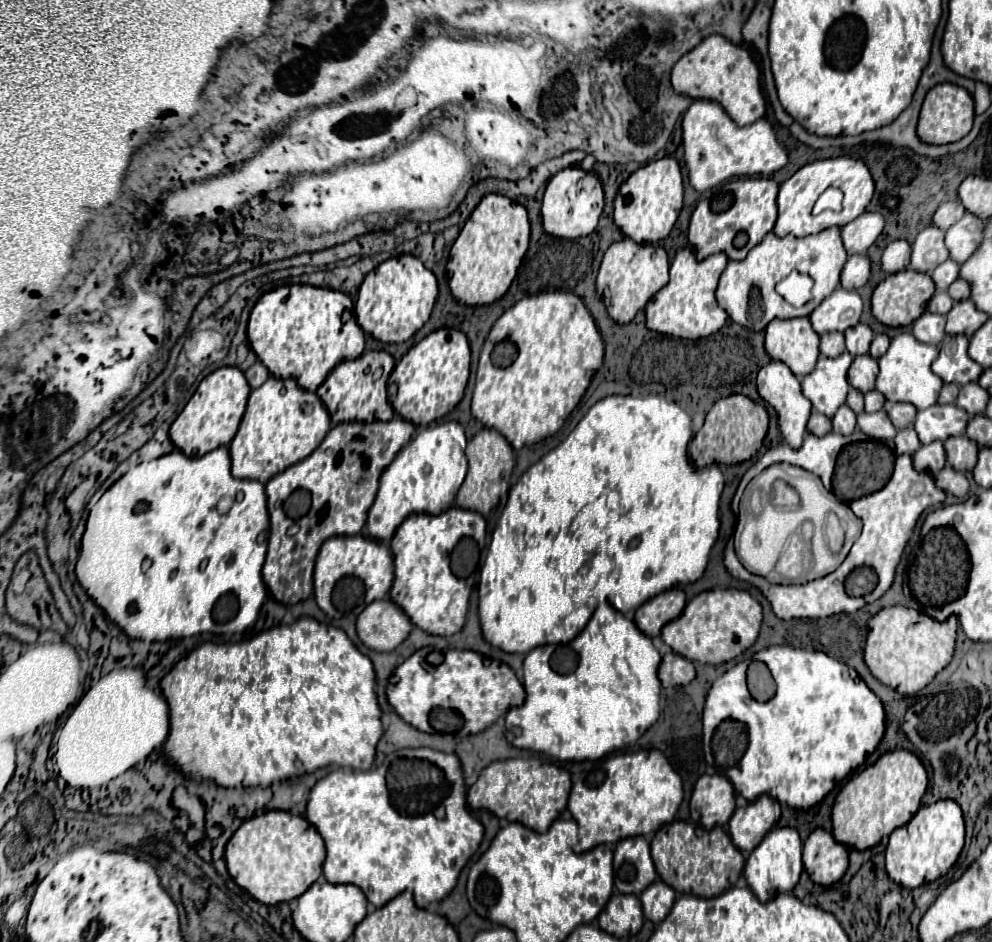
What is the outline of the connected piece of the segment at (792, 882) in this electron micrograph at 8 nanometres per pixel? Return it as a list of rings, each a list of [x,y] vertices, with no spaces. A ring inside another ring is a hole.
[[[772,828],[752,850],[744,866],[744,878],[760,902],[768,902],[776,894],[790,892],[798,884],[803,872],[802,849],[803,843],[794,828]]]

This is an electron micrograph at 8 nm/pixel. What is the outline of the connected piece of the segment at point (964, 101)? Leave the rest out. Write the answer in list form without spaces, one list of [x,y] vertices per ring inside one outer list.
[[[948,82],[936,84],[926,94],[926,100],[922,104],[918,120],[918,136],[926,144],[952,144],[970,132],[972,120],[974,120],[974,100],[968,94],[968,90]]]

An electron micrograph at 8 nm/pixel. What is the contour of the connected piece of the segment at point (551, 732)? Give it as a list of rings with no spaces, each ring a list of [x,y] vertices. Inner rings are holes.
[[[600,602],[594,616],[590,618],[588,626],[568,644],[564,646],[538,646],[534,648],[532,652],[528,652],[526,660],[524,660],[524,690],[526,690],[526,700],[522,706],[518,708],[512,708],[508,714],[506,714],[506,738],[512,746],[516,748],[526,748],[526,750],[536,750],[536,752],[544,752],[544,754],[550,754],[550,756],[556,756],[560,760],[596,760],[596,758],[604,758],[606,754],[612,754],[616,750],[622,750],[624,746],[628,744],[634,744],[660,716],[660,680],[658,680],[658,664],[660,664],[662,656],[660,652],[654,648],[652,640],[642,634],[632,620],[624,618],[616,608],[612,608],[608,602]],[[518,726],[520,728],[520,734],[516,736],[512,732],[512,728]]]

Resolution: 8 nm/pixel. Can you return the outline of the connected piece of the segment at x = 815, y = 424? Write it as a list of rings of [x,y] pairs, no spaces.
[[[814,412],[814,414],[810,416],[810,420],[808,420],[808,432],[816,434],[816,436],[824,436],[824,434],[828,434],[830,430],[832,430],[832,422],[830,422],[828,416],[818,414],[818,412]]]

